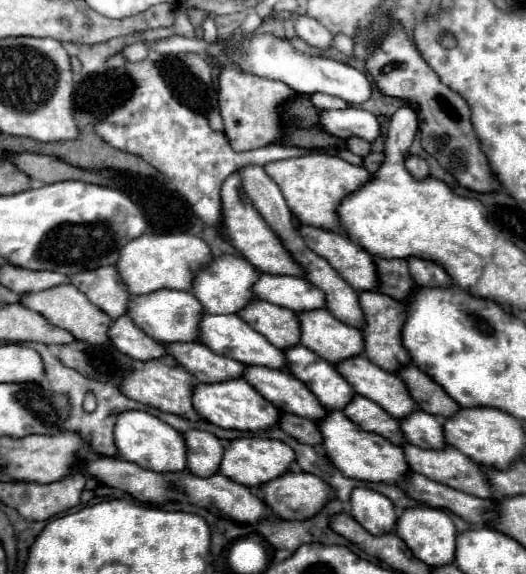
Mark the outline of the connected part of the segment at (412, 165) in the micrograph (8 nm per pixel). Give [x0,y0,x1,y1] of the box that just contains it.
[405,155,429,179]

